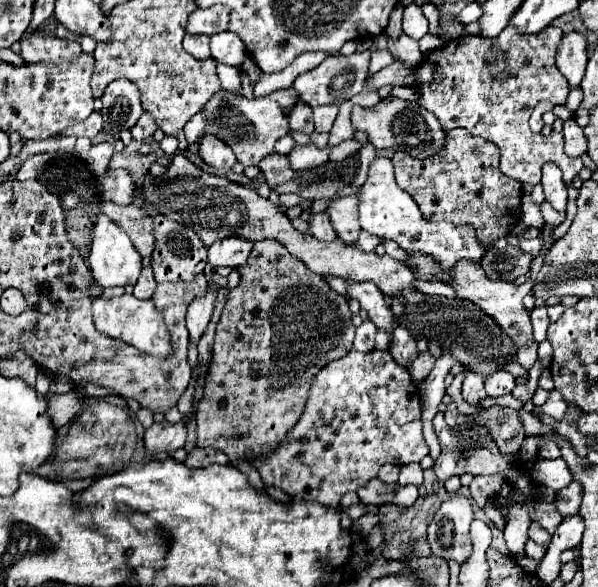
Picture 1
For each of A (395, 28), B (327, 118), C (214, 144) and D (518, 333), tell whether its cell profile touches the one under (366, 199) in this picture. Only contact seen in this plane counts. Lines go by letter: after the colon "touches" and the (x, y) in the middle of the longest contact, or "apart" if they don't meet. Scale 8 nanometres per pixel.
A: apart
B: apart
C: apart
D: touches (441, 267)

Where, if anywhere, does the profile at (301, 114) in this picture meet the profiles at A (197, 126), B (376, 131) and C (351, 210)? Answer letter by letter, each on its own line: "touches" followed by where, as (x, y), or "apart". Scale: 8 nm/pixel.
A: touches (289, 113)
B: apart
C: apart

